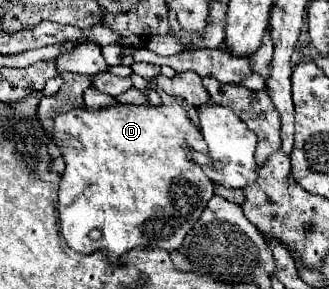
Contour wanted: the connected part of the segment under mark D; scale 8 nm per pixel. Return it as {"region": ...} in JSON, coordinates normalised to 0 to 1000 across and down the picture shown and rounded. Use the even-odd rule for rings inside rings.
{"region":[[[520,356],[520,363],[331,363],[331,370],[301,370],[301,377],[271,377],[271,370],[234,370],[216,377],[204,391],[185,391],[161,412],[161,481],[173,495],[173,509],[185,516],[185,543],[198,550],[198,599],[185,606],[185,633],[179,633],[179,758],[185,758],[185,806],[204,834],[204,848],[234,869],[234,875],[277,875],[277,869],[316,869],[331,889],[368,889],[374,875],[389,872],[429,848],[447,855],[483,855],[502,869],[526,869],[544,862],[568,799],[587,785],[593,758],[605,758],[605,744],[617,737],[617,716],[629,709],[629,696],[647,682],[647,626],[611,592],[611,578],[581,550],[574,516],[599,516],[617,522],[617,481],[605,481],[605,453],[599,439],[574,419],[562,377],[544,356]],[[277,792],[307,792],[313,799],[313,827],[307,834],[277,834],[271,827],[271,799]]]}

